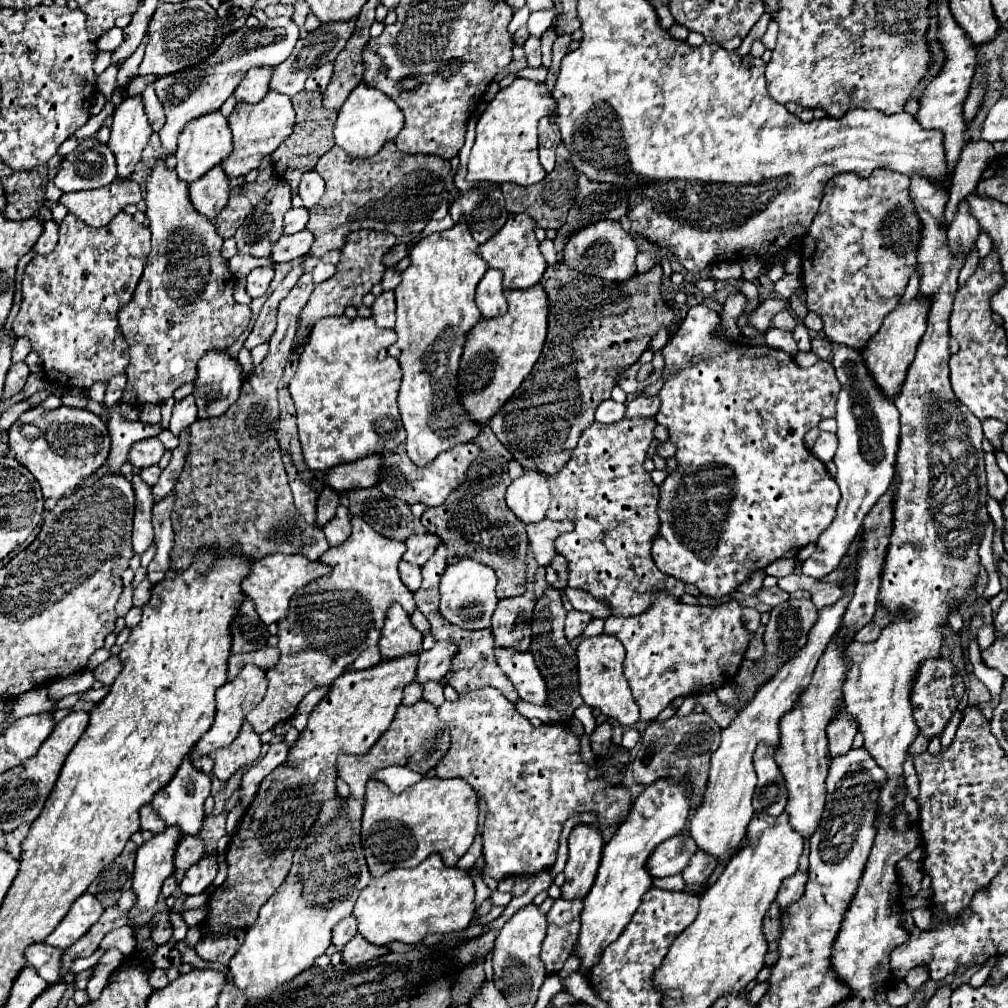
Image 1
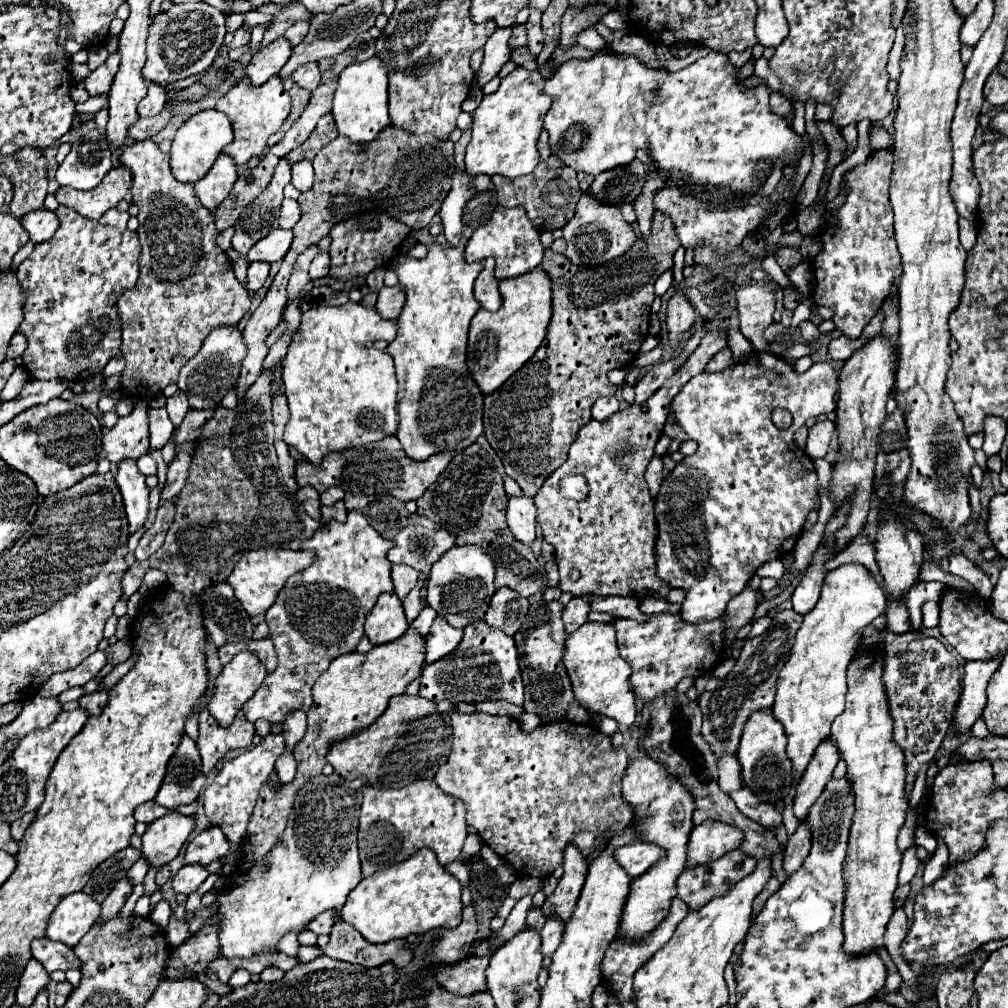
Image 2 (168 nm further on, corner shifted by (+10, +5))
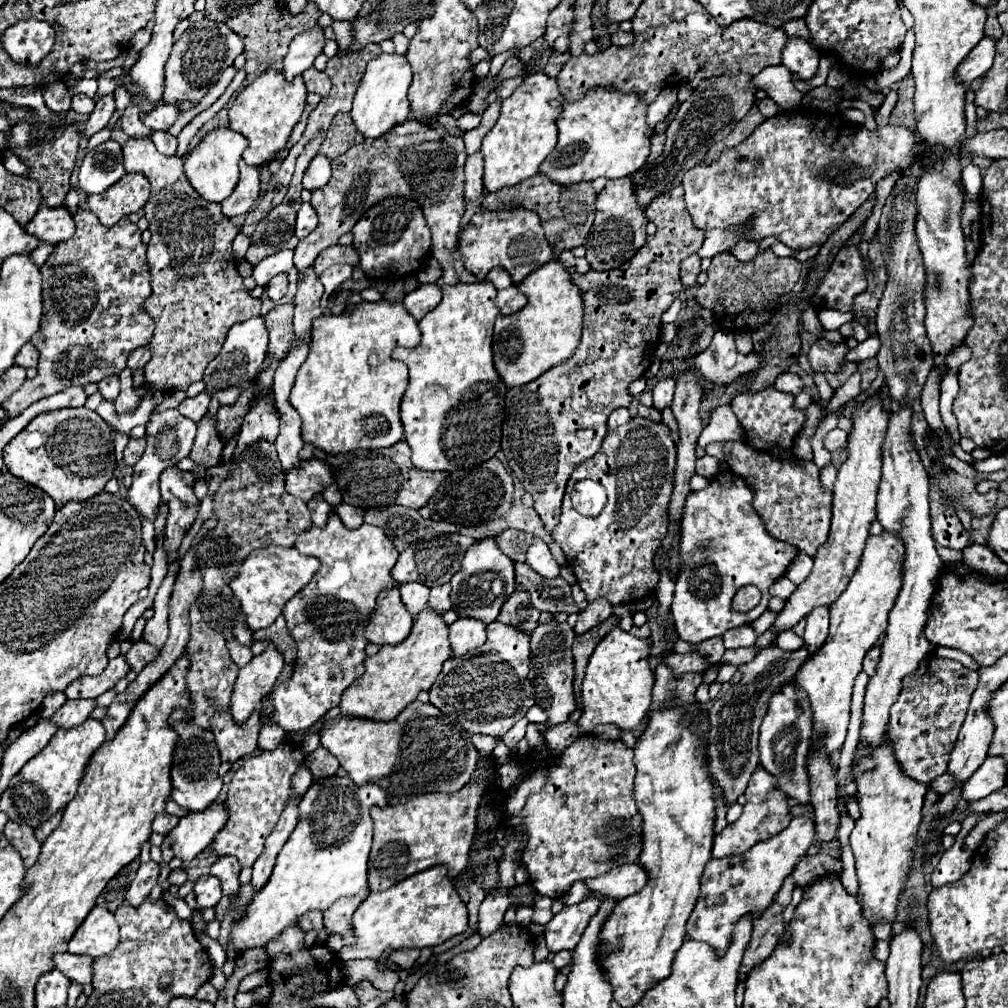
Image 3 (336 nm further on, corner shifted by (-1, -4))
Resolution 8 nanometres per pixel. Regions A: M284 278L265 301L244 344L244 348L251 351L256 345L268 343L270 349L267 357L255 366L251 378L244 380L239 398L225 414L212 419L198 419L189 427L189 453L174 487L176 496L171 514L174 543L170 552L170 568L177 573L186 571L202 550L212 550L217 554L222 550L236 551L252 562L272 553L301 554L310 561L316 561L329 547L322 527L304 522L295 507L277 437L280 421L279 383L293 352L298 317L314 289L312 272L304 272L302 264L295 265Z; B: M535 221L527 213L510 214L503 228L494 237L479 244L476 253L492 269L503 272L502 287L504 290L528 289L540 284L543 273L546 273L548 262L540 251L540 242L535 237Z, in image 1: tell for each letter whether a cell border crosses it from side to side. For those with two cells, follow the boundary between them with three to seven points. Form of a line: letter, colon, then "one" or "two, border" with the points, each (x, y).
A: two, border (303, 271), (290, 291), (278, 304), (275, 328), (268, 342)
B: one

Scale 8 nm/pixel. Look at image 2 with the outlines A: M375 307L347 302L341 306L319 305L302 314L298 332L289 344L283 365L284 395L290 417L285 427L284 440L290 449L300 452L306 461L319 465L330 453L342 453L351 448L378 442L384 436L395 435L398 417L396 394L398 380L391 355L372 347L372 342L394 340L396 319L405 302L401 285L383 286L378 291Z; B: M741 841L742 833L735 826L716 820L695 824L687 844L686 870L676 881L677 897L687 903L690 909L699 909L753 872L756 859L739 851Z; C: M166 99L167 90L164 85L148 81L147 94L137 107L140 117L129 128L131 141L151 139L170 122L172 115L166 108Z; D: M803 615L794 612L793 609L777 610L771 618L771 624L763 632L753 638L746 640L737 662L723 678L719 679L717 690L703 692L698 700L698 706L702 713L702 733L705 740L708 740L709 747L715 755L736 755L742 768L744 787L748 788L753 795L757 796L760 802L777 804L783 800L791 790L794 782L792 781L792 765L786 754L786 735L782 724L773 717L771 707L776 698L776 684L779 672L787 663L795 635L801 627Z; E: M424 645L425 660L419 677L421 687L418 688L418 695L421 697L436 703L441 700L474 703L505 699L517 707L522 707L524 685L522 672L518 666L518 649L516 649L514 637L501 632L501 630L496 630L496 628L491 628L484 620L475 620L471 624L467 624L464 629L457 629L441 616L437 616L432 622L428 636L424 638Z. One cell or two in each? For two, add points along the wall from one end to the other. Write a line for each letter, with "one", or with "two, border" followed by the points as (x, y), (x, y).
A: two, border (373, 307), (385, 319), (395, 320)
B: two, border (737, 849), (732, 849), (707, 863), (686, 869)
C: two, border (165, 106), (158, 114), (152, 117), (139, 117)
D: two, border (770, 707), (757, 709), (747, 718), (742, 727), (736, 754)
E: two, border (464, 629), (458, 644), (451, 651), (439, 659), (424, 665)

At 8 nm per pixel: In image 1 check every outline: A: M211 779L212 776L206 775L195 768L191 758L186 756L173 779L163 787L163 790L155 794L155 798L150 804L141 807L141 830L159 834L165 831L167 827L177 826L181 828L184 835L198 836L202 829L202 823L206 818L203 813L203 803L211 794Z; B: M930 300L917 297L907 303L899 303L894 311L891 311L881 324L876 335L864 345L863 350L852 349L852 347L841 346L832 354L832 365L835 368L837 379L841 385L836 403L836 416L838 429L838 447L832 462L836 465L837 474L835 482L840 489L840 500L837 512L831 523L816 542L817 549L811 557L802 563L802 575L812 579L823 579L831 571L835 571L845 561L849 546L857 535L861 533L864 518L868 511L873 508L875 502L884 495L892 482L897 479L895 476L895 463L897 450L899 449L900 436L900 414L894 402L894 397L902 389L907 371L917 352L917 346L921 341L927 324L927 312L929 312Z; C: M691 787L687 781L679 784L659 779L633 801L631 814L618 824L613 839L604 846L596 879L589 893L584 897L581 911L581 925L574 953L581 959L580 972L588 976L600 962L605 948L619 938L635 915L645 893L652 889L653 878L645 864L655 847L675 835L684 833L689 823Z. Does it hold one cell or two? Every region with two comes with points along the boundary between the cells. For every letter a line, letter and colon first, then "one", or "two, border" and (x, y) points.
A: two, border (150, 804), (159, 815), (167, 826)
B: two, border (860, 350), (862, 361), (874, 384), (886, 397), (893, 400)
C: one

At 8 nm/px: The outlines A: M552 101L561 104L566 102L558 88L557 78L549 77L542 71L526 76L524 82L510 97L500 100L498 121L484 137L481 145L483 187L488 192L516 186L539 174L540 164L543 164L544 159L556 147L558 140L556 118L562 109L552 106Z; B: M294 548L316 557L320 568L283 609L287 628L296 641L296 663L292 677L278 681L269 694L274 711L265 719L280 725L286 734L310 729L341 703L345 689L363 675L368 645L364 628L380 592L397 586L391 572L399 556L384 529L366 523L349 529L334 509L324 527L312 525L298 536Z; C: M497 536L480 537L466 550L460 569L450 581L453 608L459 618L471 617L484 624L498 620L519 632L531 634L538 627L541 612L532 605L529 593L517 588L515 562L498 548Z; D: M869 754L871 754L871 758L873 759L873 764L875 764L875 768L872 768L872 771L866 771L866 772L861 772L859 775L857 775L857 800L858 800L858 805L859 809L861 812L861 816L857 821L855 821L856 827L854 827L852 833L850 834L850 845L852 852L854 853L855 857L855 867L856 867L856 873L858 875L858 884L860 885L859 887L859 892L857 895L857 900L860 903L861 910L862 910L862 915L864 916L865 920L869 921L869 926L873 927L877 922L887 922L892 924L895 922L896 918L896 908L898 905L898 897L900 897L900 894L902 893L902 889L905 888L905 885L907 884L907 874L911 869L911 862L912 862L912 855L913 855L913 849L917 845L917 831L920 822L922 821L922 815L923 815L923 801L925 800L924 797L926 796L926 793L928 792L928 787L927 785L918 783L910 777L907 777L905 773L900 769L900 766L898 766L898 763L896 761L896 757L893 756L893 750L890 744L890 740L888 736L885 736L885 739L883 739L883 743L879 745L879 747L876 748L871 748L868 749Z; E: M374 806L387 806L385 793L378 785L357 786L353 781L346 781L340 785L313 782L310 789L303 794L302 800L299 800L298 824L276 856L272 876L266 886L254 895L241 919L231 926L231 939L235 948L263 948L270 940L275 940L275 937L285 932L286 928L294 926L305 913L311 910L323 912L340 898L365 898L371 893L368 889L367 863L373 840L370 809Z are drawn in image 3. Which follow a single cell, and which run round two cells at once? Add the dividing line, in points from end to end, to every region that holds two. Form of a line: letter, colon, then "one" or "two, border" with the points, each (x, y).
A: one
B: one
C: two, border (517, 589), (504, 601), (496, 617), (497, 619)
D: one
E: one

